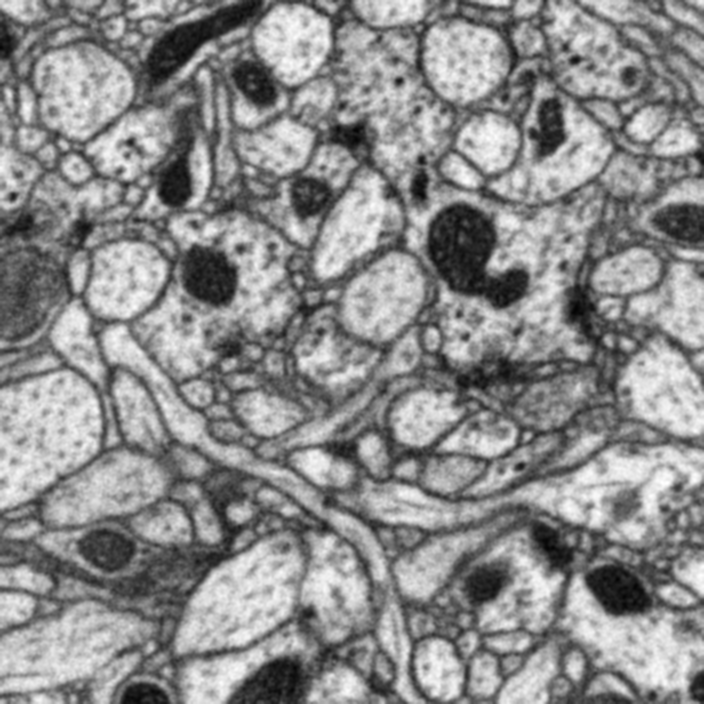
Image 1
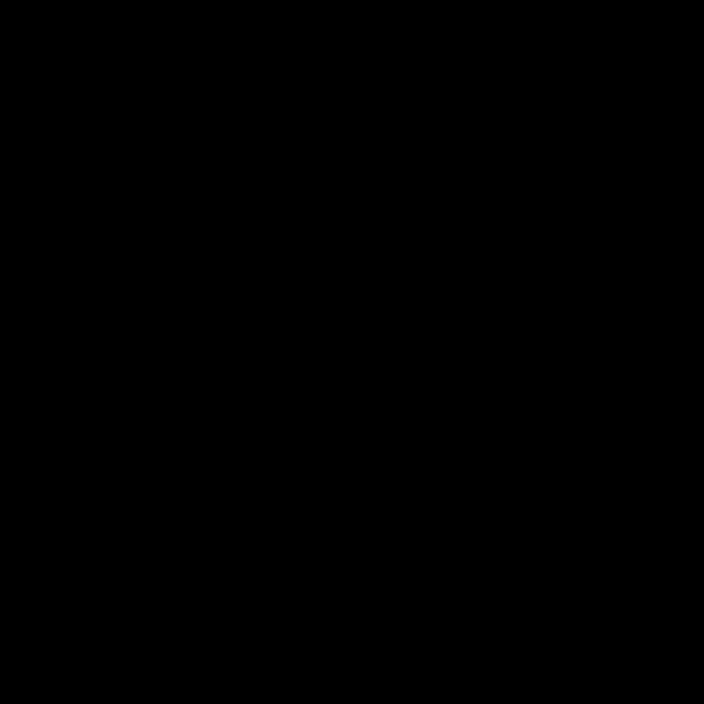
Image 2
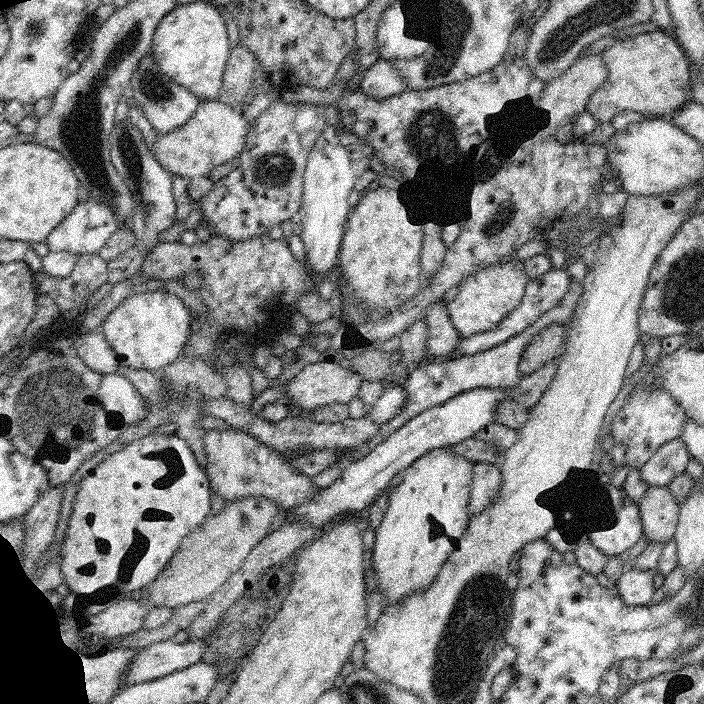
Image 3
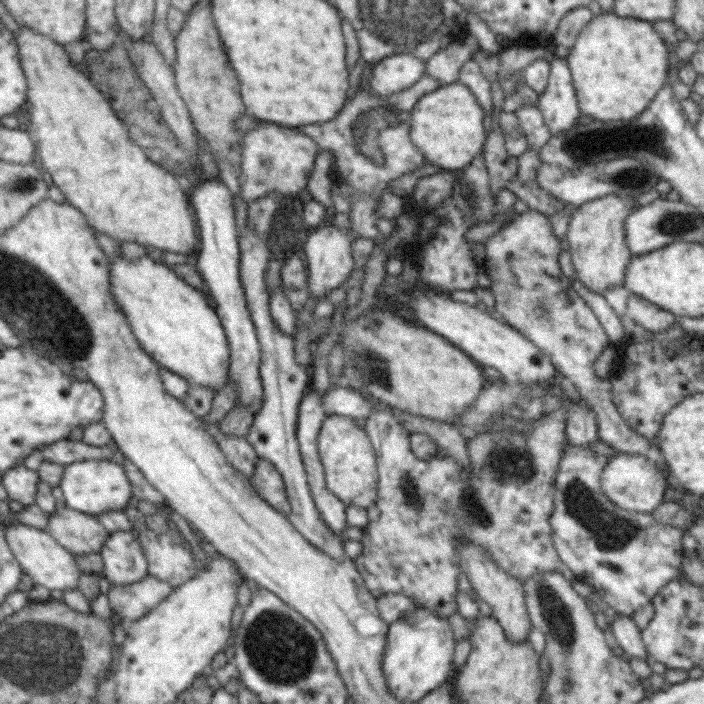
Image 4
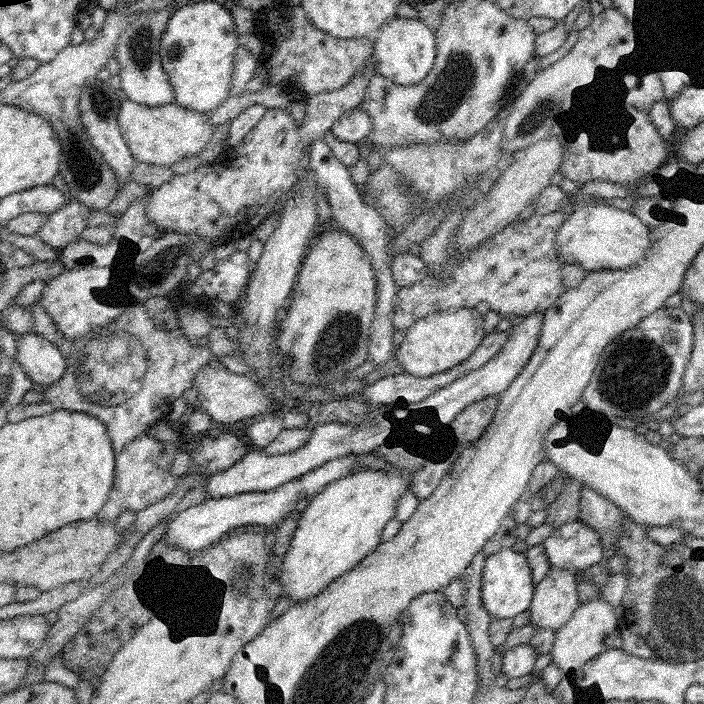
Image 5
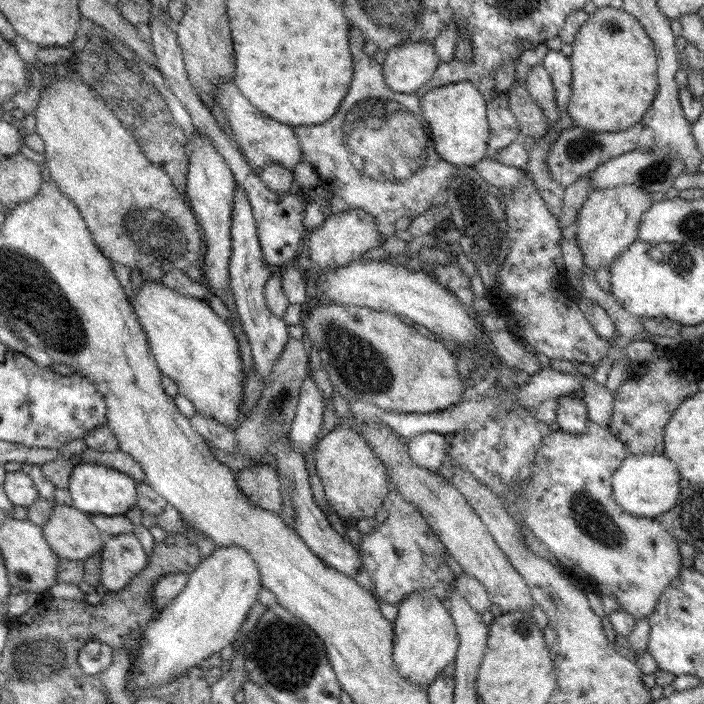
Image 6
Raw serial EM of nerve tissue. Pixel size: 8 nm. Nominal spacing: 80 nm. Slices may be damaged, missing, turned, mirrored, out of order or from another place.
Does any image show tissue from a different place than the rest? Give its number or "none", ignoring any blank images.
none

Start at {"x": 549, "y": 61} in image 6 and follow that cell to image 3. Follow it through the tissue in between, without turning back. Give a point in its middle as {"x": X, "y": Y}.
{"x": 86, "y": 231}

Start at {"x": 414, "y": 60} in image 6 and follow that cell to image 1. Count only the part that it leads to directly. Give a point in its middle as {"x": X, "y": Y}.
{"x": 70, "y": 336}

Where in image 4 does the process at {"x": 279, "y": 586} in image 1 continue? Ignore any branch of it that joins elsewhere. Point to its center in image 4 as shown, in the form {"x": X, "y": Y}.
{"x": 173, "y": 324}

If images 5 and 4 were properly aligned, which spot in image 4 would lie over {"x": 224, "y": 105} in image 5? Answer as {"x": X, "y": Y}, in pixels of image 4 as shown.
{"x": 620, "y": 296}

